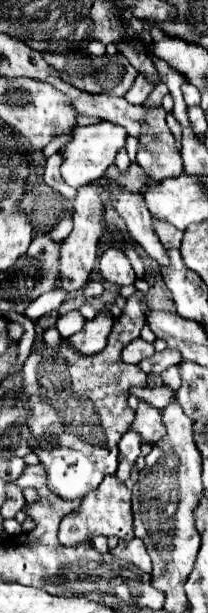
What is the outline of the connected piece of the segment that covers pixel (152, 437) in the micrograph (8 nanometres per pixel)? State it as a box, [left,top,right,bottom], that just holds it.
[132,402,166,444]

